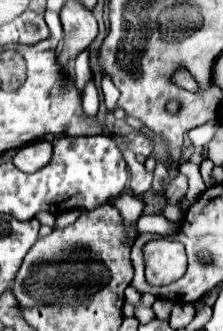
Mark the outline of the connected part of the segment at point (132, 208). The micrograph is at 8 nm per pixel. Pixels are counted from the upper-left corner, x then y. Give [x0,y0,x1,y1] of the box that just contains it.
[113,194,144,226]

